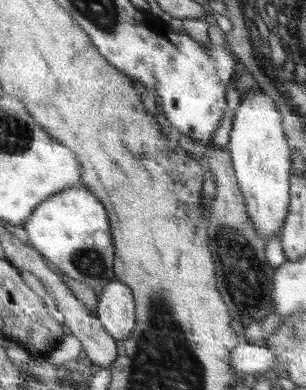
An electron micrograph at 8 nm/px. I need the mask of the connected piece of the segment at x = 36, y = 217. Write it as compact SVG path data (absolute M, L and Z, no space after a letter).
M83 185L67 187L44 199L32 213L23 223L30 245L48 261L52 261L64 275L88 284L96 295L100 295L104 287L116 279L110 216L102 200L88 188Z

